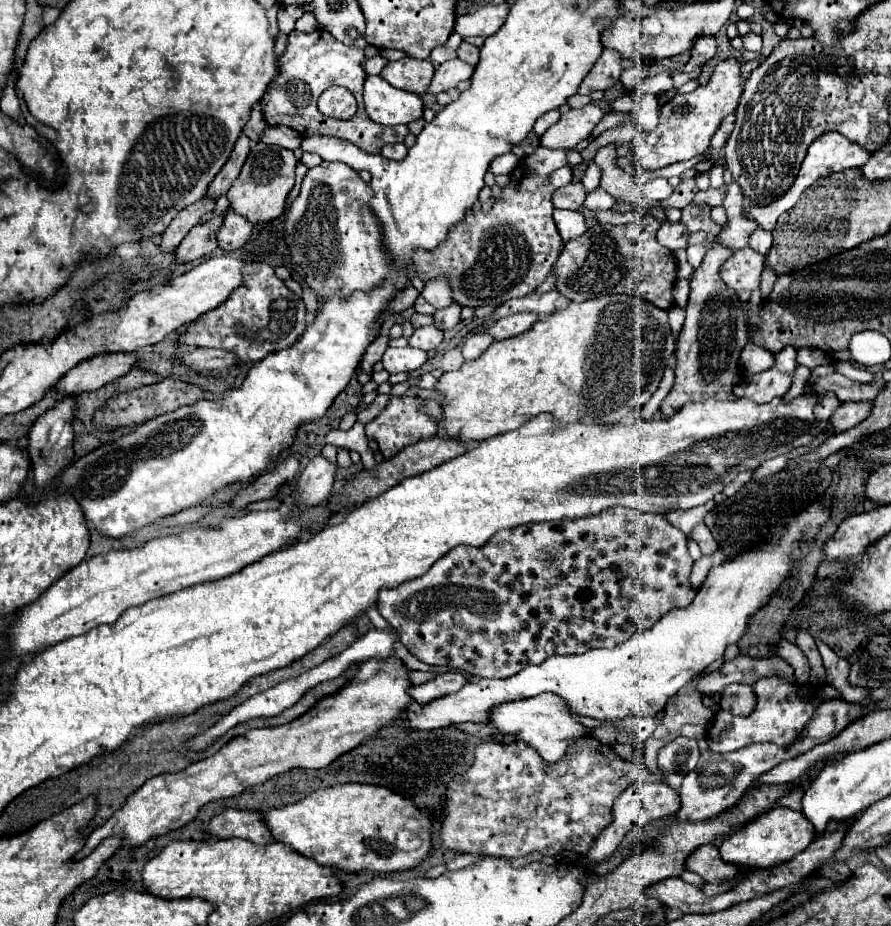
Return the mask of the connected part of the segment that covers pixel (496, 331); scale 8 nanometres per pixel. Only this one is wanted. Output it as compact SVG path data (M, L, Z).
M532 312L512 314L512 316L506 316L506 318L500 318L498 322L494 322L488 328L488 334L494 340L504 340L504 338L510 338L510 336L518 336L518 334L526 332L536 320L538 320L538 314L532 314Z

